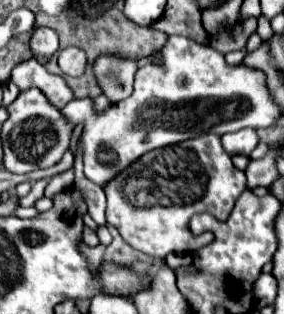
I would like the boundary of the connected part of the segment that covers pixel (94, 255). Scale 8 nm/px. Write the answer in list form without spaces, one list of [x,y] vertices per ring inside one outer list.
[[[85,243],[79,245],[80,251],[86,256],[88,267],[92,274],[98,274],[98,268],[103,262],[103,254],[106,246],[99,244],[96,247],[89,247]]]

